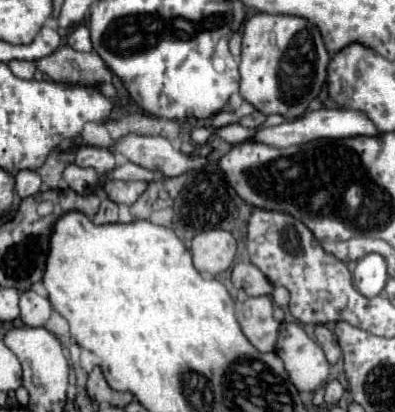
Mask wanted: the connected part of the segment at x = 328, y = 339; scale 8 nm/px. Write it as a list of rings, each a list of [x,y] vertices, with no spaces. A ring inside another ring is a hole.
[[[318,324],[316,330],[314,330],[314,340],[322,346],[326,358],[330,364],[336,364],[340,358],[342,358],[342,350],[338,346],[338,340],[334,336],[332,330],[328,330],[324,324]]]

